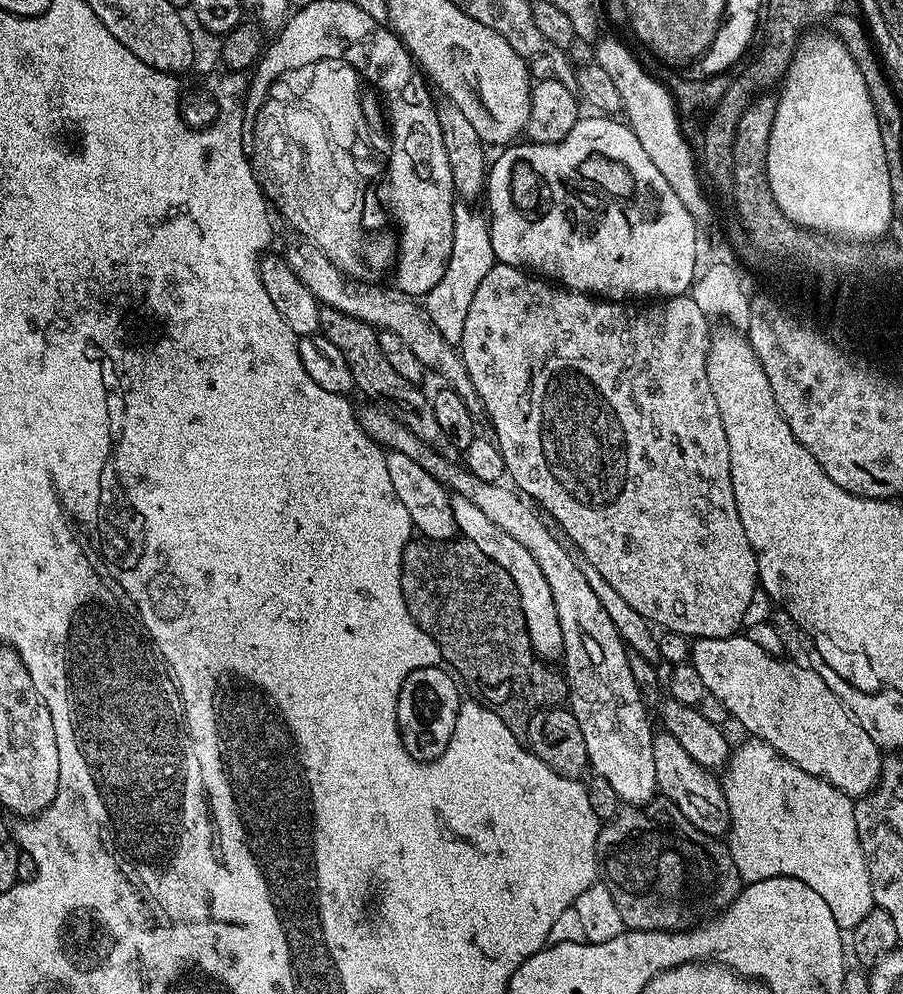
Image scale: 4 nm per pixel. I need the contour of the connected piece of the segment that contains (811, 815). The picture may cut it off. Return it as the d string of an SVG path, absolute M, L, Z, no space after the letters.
M790 762L790 822L786 822L786 816L784 820L780 818L780 822L776 822L774 830L756 830L754 834L742 834L744 840L744 876L747 877L744 884L752 884L758 882L760 879L774 878L777 872L785 872L790 878L802 878L802 882L812 884L812 888L816 888L816 884L824 884L824 888L828 888L828 896L824 896L824 901L830 905L830 914L834 914L834 922L838 922L838 926L841 930L853 930L860 922L862 918L866 917L868 911L870 911L874 905L872 903L872 887L870 886L870 874L868 873L867 864L860 868L860 848L856 848L856 828L852 828L852 809L855 808L853 797L843 792L841 789L835 787L835 785L828 783L827 780L820 779L816 776L811 776L806 773L805 770L794 770L794 762Z

